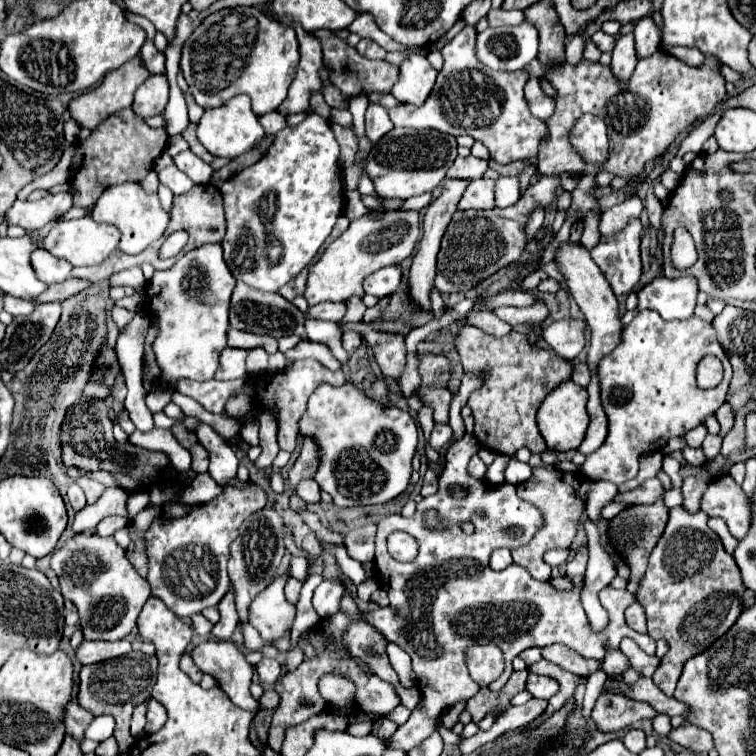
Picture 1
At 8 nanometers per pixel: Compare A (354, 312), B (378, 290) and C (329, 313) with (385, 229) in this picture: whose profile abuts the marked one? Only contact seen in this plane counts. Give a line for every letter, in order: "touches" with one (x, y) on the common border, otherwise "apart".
A: touches (352, 296)
B: touches (373, 272)
C: touches (328, 301)

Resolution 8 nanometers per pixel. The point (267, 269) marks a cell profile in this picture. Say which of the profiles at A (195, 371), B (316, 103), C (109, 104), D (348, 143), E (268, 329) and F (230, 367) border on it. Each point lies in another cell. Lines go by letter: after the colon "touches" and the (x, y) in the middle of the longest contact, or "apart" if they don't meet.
A: touches (226, 263)
B: touches (319, 115)
C: apart
D: touches (337, 145)
E: touches (255, 287)
F: apart

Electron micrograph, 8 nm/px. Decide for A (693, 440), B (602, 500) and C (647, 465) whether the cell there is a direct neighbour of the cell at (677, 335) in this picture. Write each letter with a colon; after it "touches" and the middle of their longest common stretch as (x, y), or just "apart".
A: touches (692, 428)
B: touches (605, 480)
C: touches (638, 469)

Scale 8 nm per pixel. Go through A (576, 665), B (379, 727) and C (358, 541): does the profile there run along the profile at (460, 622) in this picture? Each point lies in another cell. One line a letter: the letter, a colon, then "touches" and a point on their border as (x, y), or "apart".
A: touches (573, 649)
B: touches (392, 733)
C: touches (374, 542)

